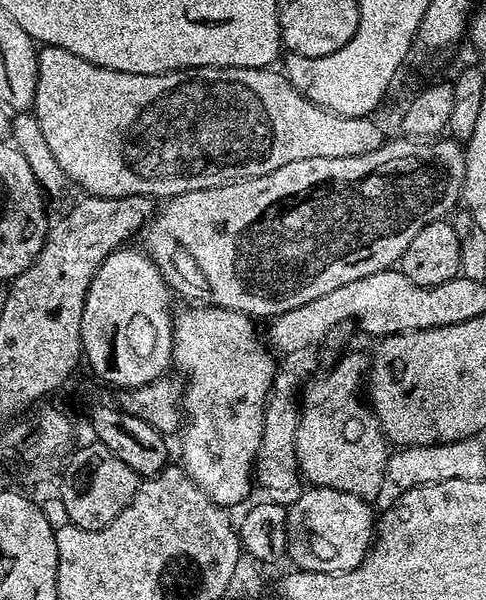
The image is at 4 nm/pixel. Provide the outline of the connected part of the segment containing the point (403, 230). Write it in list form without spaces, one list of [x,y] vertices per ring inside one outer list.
[[[439,137],[433,141],[401,138],[394,139],[391,143],[390,140],[383,142],[382,146],[372,153],[356,157],[308,157],[304,161],[280,165],[280,169],[255,179],[236,179],[221,183],[212,189],[175,195],[167,202],[170,204],[163,211],[161,208],[154,218],[147,222],[144,228],[144,250],[166,278],[171,292],[178,294],[179,291],[184,298],[190,299],[186,301],[201,301],[211,307],[232,309],[251,317],[283,315],[292,309],[300,309],[300,305],[308,305],[308,301],[316,301],[316,297],[324,297],[324,293],[332,293],[332,289],[340,289],[340,285],[348,285],[348,281],[360,281],[377,271],[391,270],[401,260],[404,249],[408,249],[412,237],[416,237],[416,233],[420,233],[420,229],[424,229],[426,223],[446,219],[459,206],[462,186],[466,180],[466,152],[459,140],[453,137]]]

